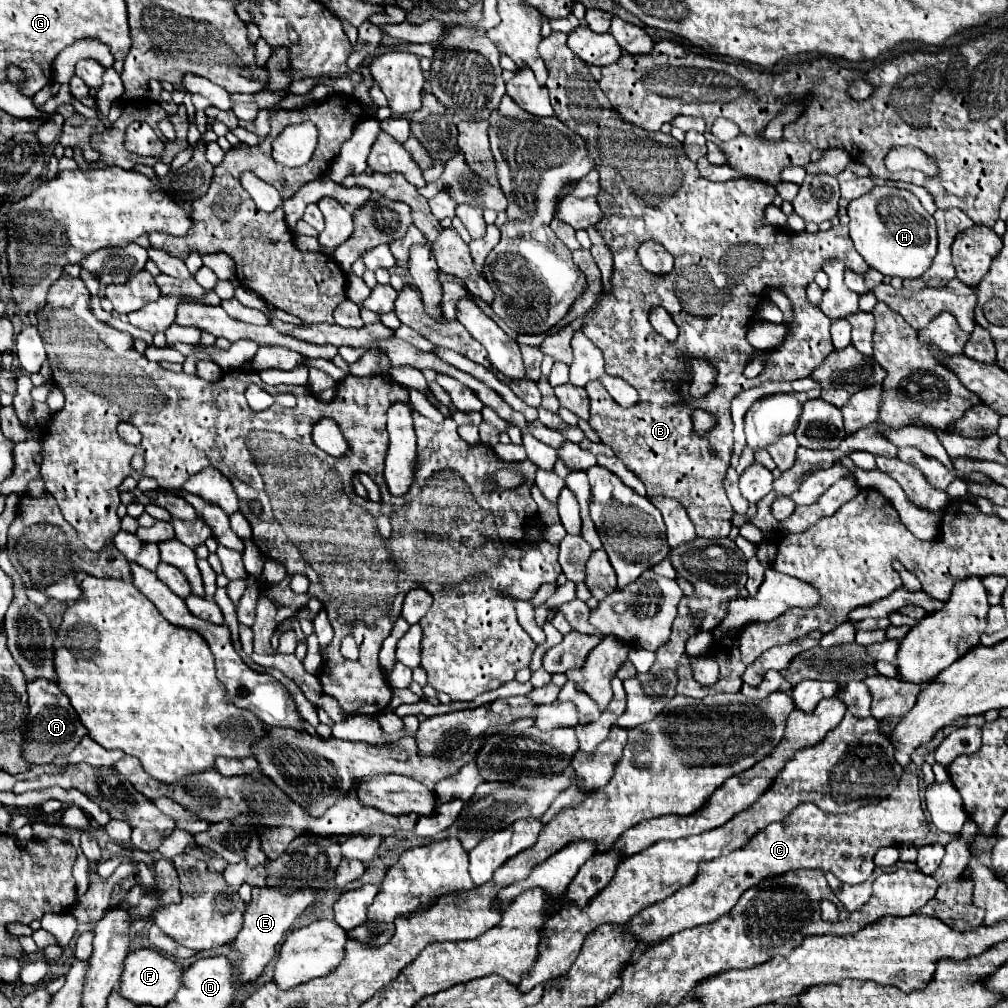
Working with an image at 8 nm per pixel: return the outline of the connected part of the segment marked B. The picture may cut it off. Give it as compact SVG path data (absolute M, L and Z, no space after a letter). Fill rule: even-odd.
M552 31L548 37L544 37L544 39L540 41L538 53L540 53L540 57L542 57L542 61L546 63L546 69L548 69L546 87L548 87L548 91L550 91L550 101L552 101L552 107L554 107L554 111L556 111L556 117L558 117L562 123L566 123L566 127L570 127L574 133L582 135L584 143L588 145L590 159L594 159L594 163L596 163L596 171L598 171L598 175L600 175L600 193L596 195L596 199L598 199L598 203L602 203L602 213L604 213L604 217L600 219L600 223L598 223L596 227L598 227L600 235L606 239L606 245L610 247L610 253L614 255L614 271L612 271L612 279L610 279L610 291L602 291L602 293L598 295L596 305L584 315L584 327L582 327L582 331L584 331L584 335L586 335L596 347L602 349L602 353L604 353L604 363L606 363L606 373L608 373L608 375L614 375L614 377L622 377L622 379L628 381L628 383L638 391L638 395L640 395L640 399L638 399L638 403L636 403L634 407L622 409L622 407L616 405L616 401L614 401L612 397L608 397L608 391L602 387L600 381L590 381L590 383L586 385L586 393L588 393L588 397L590 397L590 425L592 425L592 429L598 433L600 441L606 443L606 445L610 445L610 447L614 449L616 457L620 457L620 459L624 461L624 465L646 485L646 491L648 491L648 497L650 497L650 499L662 495L662 497L670 497L670 499L680 501L680 503L684 505L684 509L688 511L690 519L694 521L698 537L704 537L704 539L724 539L724 537L728 537L728 533L730 533L730 529L732 529L730 519L732 519L732 515L734 515L734 509L730 507L730 501L726 499L726 491L724 491L724 475L726 475L726 469L728 469L730 457L732 457L732 417L730 417L730 401L732 401L732 397L738 395L738 393L744 391L744 389L762 385L764 381L794 381L794 379L808 377L808 375L834 351L834 345L832 345L832 339L830 339L830 319L828 319L818 307L812 307L812 305L806 301L806 295L804 295L806 285L808 285L810 281L814 281L814 275L822 269L822 265L824 265L826 261L832 261L832 259L840 259L840 261L846 265L846 269L850 269L850 271L854 271L854 273L858 273L858 275L864 275L870 267L868 267L868 263L858 255L858 251L854 251L854 245L852 245L852 239L850 239L850 235L848 235L848 227L846 227L846 225L838 225L838 227L832 227L832 229L828 229L828 231L818 231L818 233L804 233L804 235L794 235L793 232L788 232L784 235L784 233L778 231L776 227L764 225L764 223L762 223L764 209L766 209L766 205L772 203L772 199L776 197L776 189L774 189L772 185L768 185L768 183L764 183L764 181L742 179L742 177L740 177L740 179L732 179L732 181L724 181L724 183L706 181L706 179L698 173L696 163L692 163L692 161L686 157L682 143L680 143L680 141L674 141L672 135L666 135L666 133L662 133L662 131L658 131L658 133L644 131L644 129L640 129L640 127L636 127L636 125L630 125L630 123L626 123L626 127L620 129L620 117L618 117L618 115L614 115L614 119L610 119L610 127L602 127L602 123L600 123L600 127L594 129L594 115L588 115L588 119L578 119L578 123L574 123L574 111L570 111L570 103L574 103L574 99L578 99L578 67L588 67L588 65L568 49L566 37L568 37L566 33ZM654 155L670 155L670 159L674 159L674 163L678 163L678 171L682 171L682 183L678 183L678 187L674 187L674 191L670 191L670 195L646 195L646 191L638 191L638 187L634 187L634 183L646 183L646 179L650 179L650 175L654 175ZM646 239L658 241L660 245L664 245L664 247L676 257L676 267L668 273L668 277L664 277L664 275L658 275L658 277L656 277L656 275L648 273L648 271L642 267L636 249L638 249L640 243L646 241ZM768 289L778 289L778 291L784 291L784 293L786 293L786 297L792 301L794 321L786 325L786 327L788 327L788 335L786 335L786 339L782 341L782 345L778 345L778 347L774 347L774 349L770 349L770 351L754 351L754 347L750 347L750 343L748 343L748 339L746 339L746 325L748 325L750 319L756 315L760 303L764 301L764 299L762 299L762 293L766 293ZM654 307L664 307L664 309L672 315L674 323L678 325L680 335L678 335L678 339L676 339L674 343L668 343L664 337L660 337L660 335L650 327L650 323L648 323L648 313L650 313L650 309L654 309ZM758 355L764 355L764 359L766 359L764 371L760 373L760 377L756 377L756 379L746 379L746 377L742 377L744 365L746 365L748 361L752 361L754 357L758 357ZM690 359L708 361L708 363L716 369L716 385L714 385L714 389L712 389L710 393L706 393L704 397L692 397L692 395L688 395L688 391L686 391L686 389L690 387L690 377L688 377L688 361L690 361ZM694 409L712 411L712 413L718 417L718 425L716 425L710 433L698 435L698 433L692 429L692 419L690 419L690 415L692 415Z

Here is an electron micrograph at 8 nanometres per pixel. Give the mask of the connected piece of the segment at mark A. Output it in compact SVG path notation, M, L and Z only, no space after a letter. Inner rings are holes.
M48 679L30 681L28 705L30 705L30 717L28 717L28 731L24 741L24 759L28 759L30 763L48 763L58 755L68 755L88 733L86 727L82 727L82 723L78 721L76 711L68 705L66 695L60 691L56 681L48 681Z

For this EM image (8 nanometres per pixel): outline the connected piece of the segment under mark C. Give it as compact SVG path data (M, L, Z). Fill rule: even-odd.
M903 772L898 787L890 797L880 799L878 803L868 803L850 815L832 815L824 813L814 803L802 803L784 821L770 823L770 827L758 831L758 835L750 837L750 841L738 851L702 863L700 875L694 883L682 887L682 891L676 891L668 899L642 909L628 921L630 933L638 939L638 947L626 965L638 963L640 955L654 943L678 931L692 929L726 915L736 905L740 895L758 885L762 879L796 869L822 869L824 873L834 873L848 885L866 881L874 871L874 851L886 845L900 845L908 841L918 843L928 835L930 827L924 819L918 782L916 775Z

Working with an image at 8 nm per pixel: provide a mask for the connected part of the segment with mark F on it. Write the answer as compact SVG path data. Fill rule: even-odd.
M138 949L138 951L130 953L124 961L120 991L126 999L132 999L136 1005L166 1007L166 1003L170 1003L170 999L174 999L178 987L182 985L182 973L184 973L184 969L176 961L164 957L156 949Z

